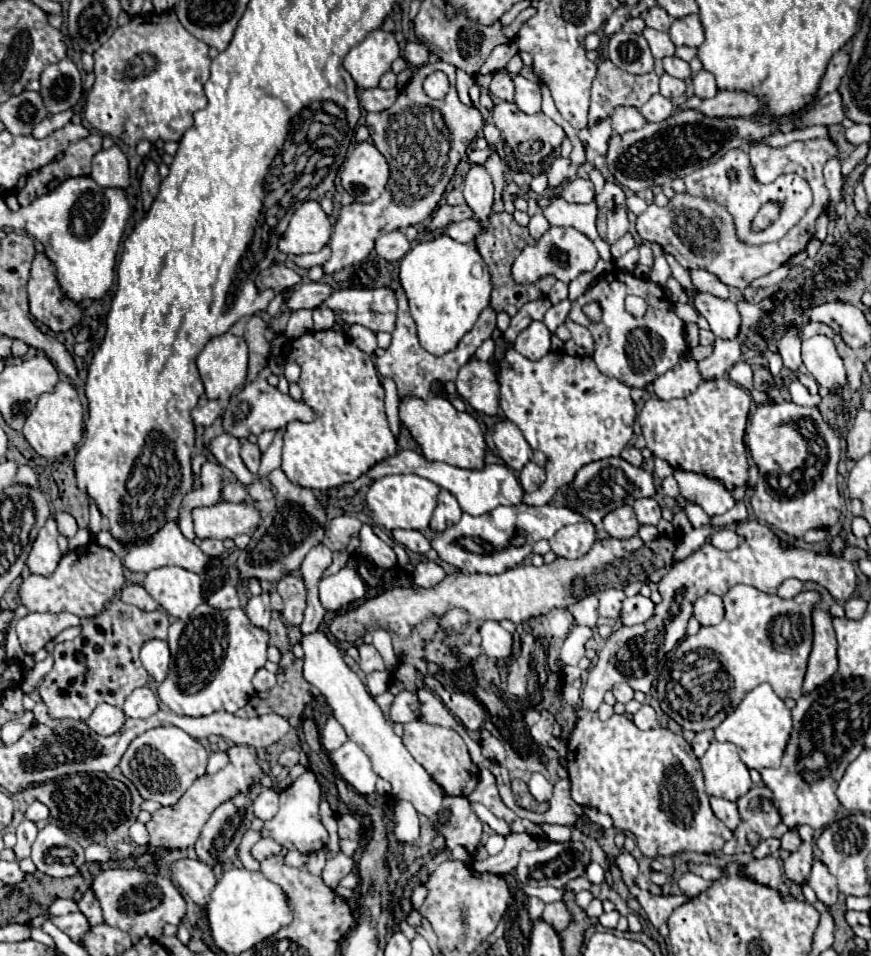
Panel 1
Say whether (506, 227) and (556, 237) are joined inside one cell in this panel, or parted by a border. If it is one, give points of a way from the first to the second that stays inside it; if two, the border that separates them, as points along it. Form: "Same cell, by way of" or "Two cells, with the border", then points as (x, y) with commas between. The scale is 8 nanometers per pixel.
Two cells, with the border (536, 241), (536, 243), (529, 244), (527, 247), (524, 247), (524, 249), (522, 249), (522, 252), (519, 254), (519, 257), (514, 261), (512, 269)

